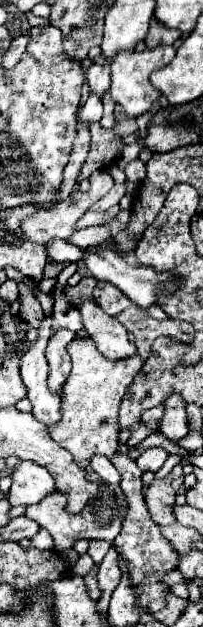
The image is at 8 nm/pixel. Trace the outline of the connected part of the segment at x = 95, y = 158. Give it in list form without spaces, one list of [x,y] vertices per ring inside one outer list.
[[[91,123],[91,151],[87,163],[81,169],[79,181],[89,179],[93,171],[109,169],[113,163],[117,163],[121,149],[123,141],[111,129],[103,129],[99,123]]]

